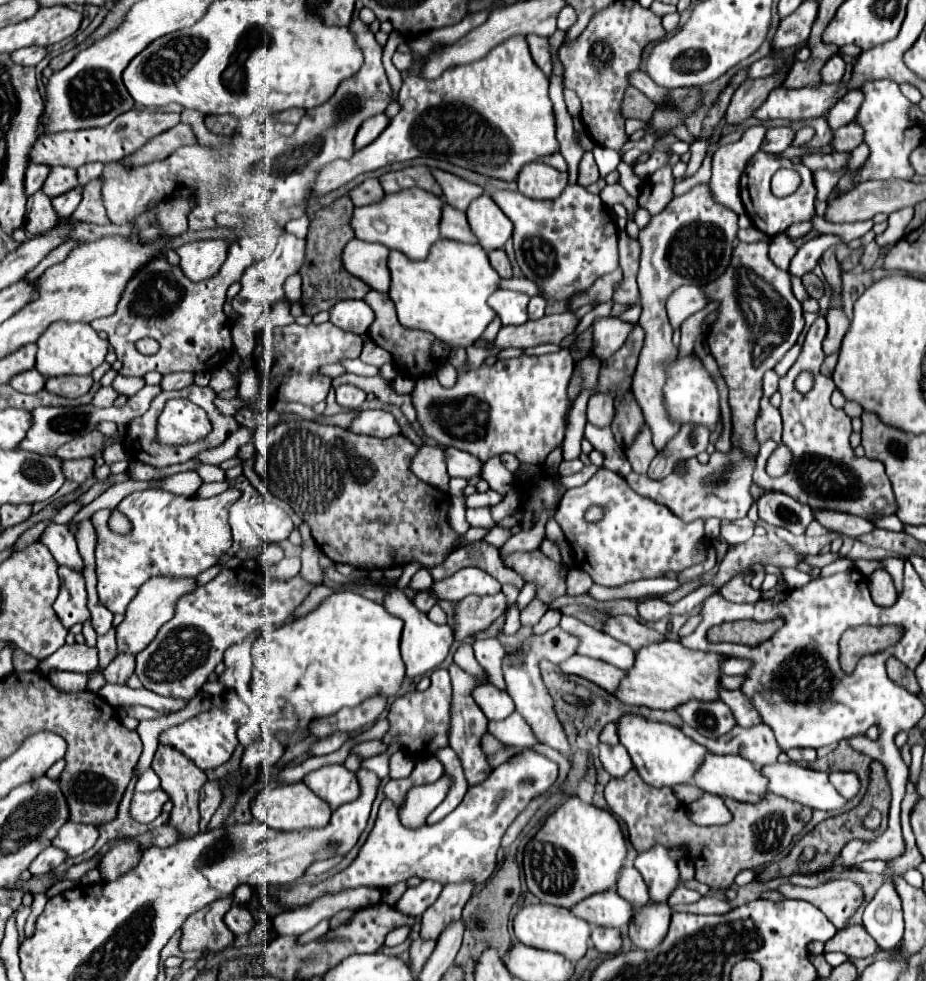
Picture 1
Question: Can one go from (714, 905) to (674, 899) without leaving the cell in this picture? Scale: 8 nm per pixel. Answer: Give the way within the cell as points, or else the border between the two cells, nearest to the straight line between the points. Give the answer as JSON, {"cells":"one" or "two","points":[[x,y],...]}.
{"cells":"two","points":[[671,907],[678,907],[678,905],[694,904],[695,902],[698,902],[702,897]]}

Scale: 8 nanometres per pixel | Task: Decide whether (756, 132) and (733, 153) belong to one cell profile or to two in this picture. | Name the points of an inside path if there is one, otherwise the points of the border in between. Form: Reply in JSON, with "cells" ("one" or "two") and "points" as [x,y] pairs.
{"cells":"one","points":[[744,142]]}

